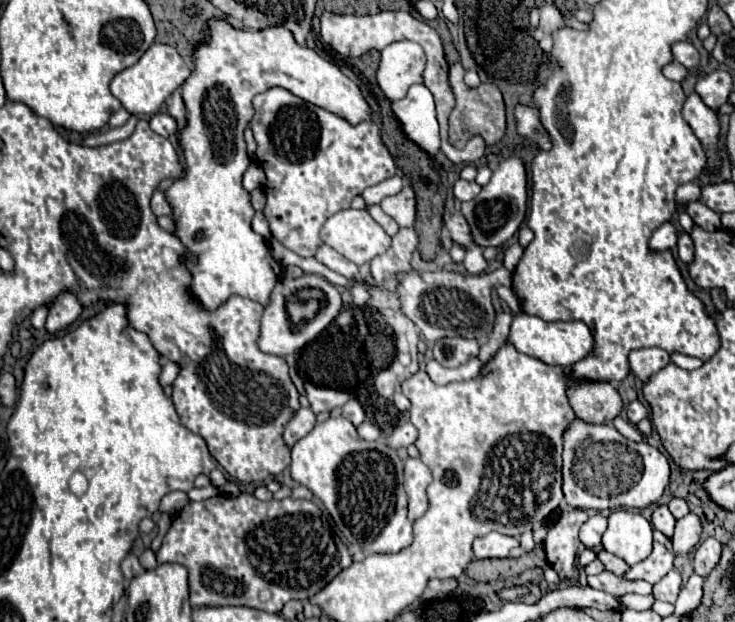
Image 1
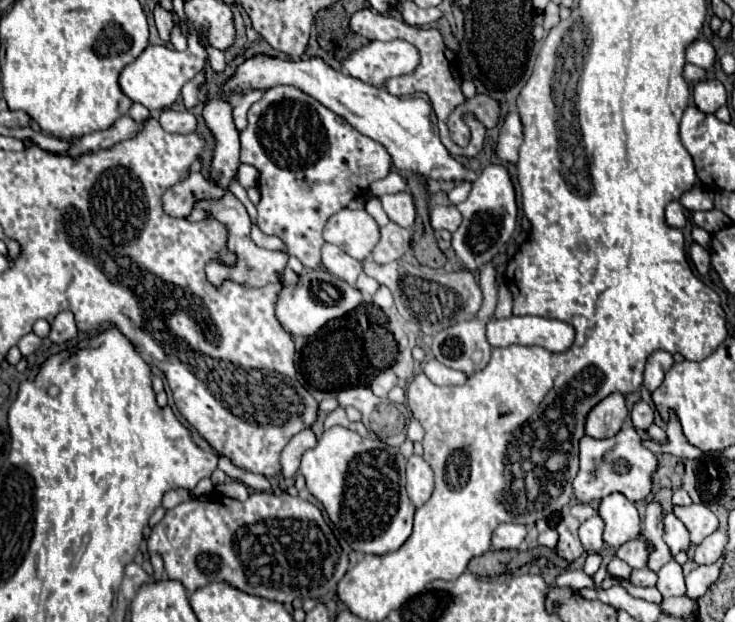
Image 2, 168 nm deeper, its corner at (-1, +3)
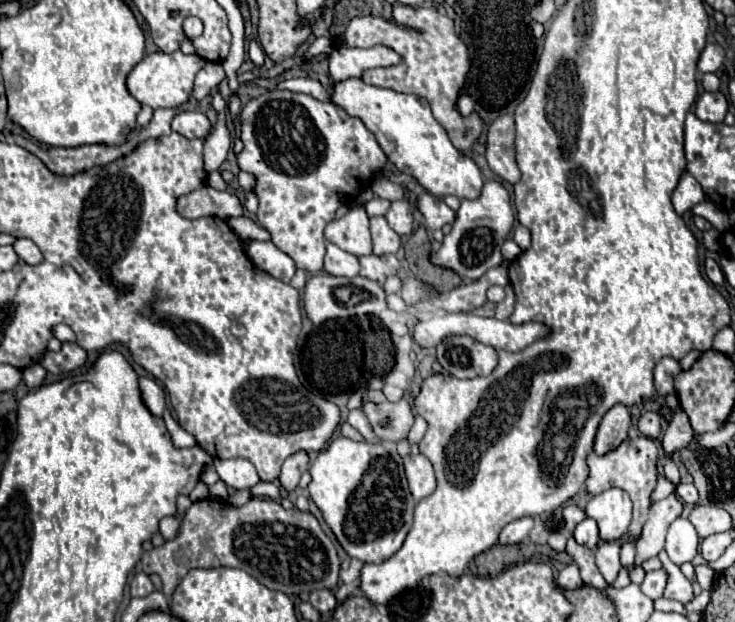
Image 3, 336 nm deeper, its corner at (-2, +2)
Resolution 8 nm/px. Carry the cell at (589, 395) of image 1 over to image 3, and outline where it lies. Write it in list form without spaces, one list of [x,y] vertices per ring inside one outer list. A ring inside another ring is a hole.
[[[618,404],[612,410],[608,410],[598,428],[594,452],[598,456],[604,456],[604,454],[616,450],[616,446],[620,446],[620,442],[624,442],[628,438],[628,428],[630,428],[630,414],[624,406]]]

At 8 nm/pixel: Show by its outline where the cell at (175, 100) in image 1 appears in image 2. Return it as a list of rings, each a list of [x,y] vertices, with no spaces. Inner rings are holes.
[[[201,71],[199,75],[195,75],[195,79],[191,79],[187,85],[183,85],[181,97],[183,97],[183,103],[187,109],[193,109],[199,103],[199,87],[203,85],[203,81],[205,81],[205,75]]]

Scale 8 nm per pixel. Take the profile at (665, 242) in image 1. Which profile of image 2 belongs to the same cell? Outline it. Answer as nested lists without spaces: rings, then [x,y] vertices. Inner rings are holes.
[[[671,201],[665,209],[665,219],[667,219],[667,225],[673,227],[673,229],[683,229],[687,219],[685,219],[685,213],[683,213],[683,207],[679,205],[679,201]]]

